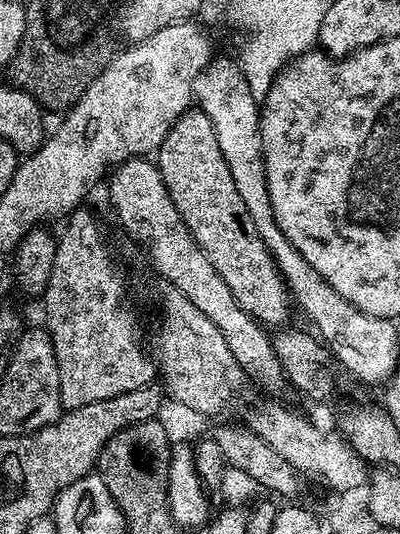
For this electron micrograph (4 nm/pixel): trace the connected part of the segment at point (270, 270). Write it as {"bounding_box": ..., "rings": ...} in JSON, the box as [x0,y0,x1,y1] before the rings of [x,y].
{"bounding_box":[156,110,292,328],"rings":[[[186,110],[178,117],[176,124],[172,124],[156,151],[156,165],[168,187],[168,196],[172,196],[172,204],[176,204],[176,212],[180,212],[188,232],[196,240],[204,256],[212,260],[212,268],[220,272],[224,284],[228,284],[232,296],[236,296],[236,304],[240,304],[244,312],[248,312],[267,328],[285,327],[289,323],[286,321],[290,318],[292,296],[282,279],[278,263],[271,256],[264,240],[260,240],[260,232],[256,232],[256,224],[252,224],[252,216],[244,200],[240,200],[240,192],[236,192],[232,172],[228,172],[228,164],[224,164],[224,152],[220,152],[220,144],[216,141],[216,128],[212,128],[212,120],[208,120],[203,110]]]}

